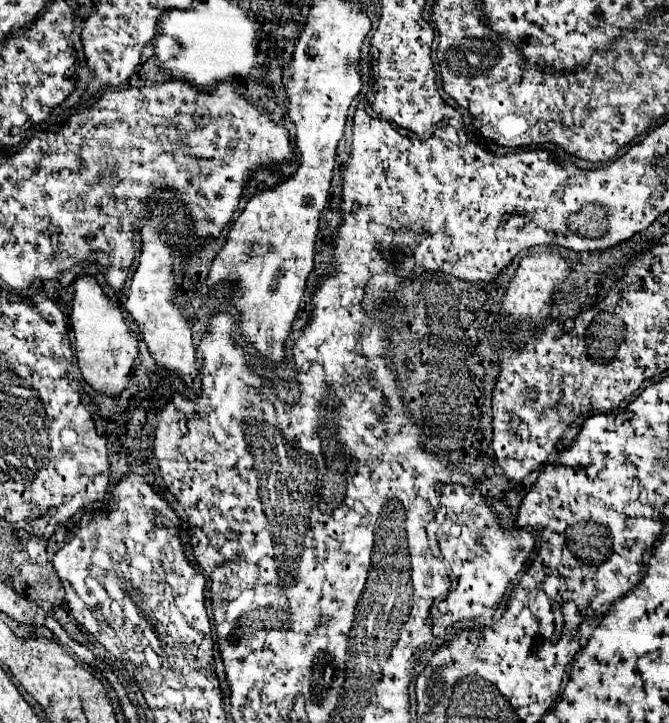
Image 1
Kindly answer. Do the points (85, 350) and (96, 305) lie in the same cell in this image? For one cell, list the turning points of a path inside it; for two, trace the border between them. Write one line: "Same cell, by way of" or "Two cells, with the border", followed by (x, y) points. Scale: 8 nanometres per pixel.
Same cell, by way of (92, 328)

